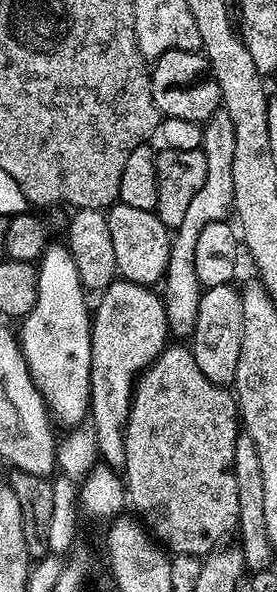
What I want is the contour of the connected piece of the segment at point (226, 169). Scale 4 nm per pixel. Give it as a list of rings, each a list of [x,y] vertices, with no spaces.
[[[222,109],[215,112],[213,118],[207,120],[203,127],[203,146],[205,153],[205,182],[197,189],[197,197],[189,205],[179,227],[174,228],[171,236],[171,256],[167,262],[167,329],[172,336],[190,336],[195,329],[197,309],[201,288],[197,269],[193,265],[193,253],[197,249],[197,237],[201,237],[201,229],[213,221],[224,221],[234,212],[236,201],[233,197],[233,152],[236,143],[233,138],[233,121],[229,121],[229,113]]]

